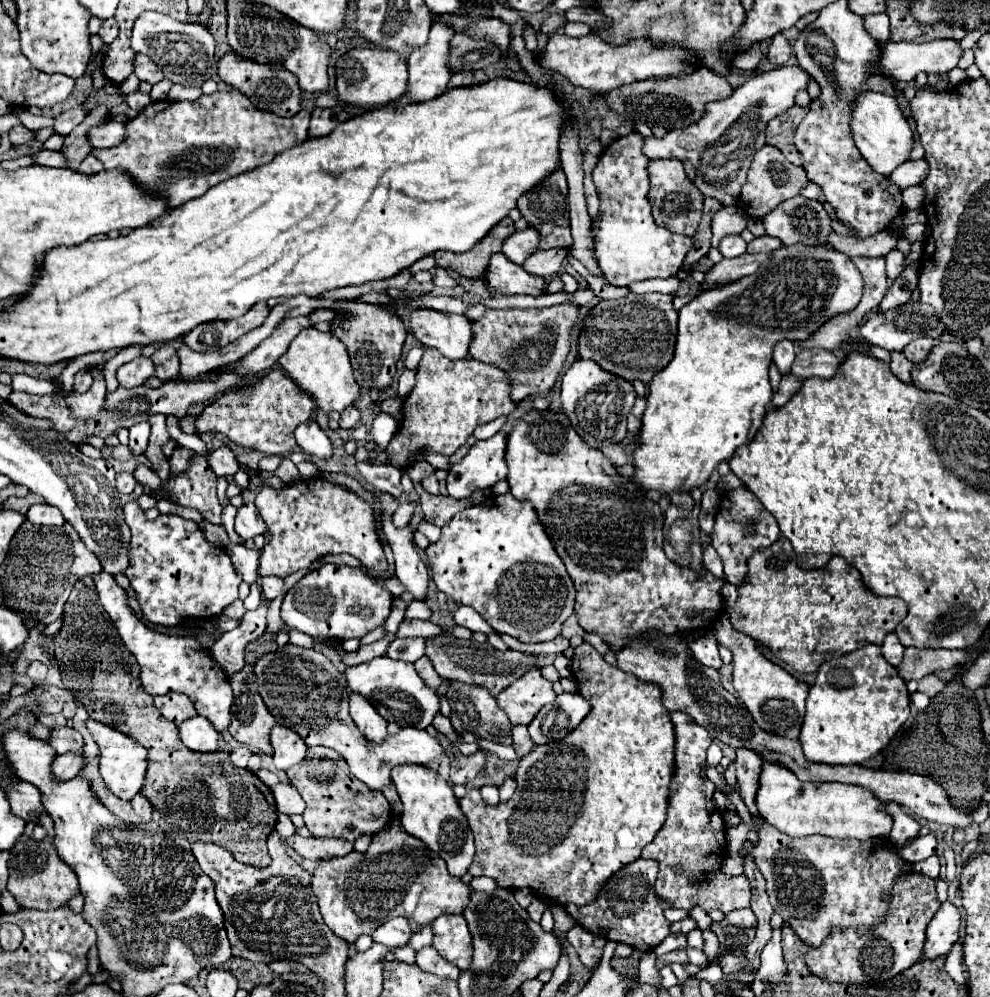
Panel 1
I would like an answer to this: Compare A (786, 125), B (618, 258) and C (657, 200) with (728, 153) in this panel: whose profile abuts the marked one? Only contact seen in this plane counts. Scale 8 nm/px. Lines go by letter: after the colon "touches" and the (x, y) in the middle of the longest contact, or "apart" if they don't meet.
A: touches (772, 119)
B: touches (644, 151)
C: touches (668, 158)

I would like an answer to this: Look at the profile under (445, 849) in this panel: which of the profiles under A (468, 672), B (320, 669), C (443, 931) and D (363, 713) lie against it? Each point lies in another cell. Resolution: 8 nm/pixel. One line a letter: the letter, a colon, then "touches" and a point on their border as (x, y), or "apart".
A: apart
B: touches (401, 764)
C: apart
D: apart

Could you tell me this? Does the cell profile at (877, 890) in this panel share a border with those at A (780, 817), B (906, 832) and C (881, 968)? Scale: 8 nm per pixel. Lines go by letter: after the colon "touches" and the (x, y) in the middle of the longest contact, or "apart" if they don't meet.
A: touches (822, 835)
B: touches (891, 842)
C: touches (865, 927)

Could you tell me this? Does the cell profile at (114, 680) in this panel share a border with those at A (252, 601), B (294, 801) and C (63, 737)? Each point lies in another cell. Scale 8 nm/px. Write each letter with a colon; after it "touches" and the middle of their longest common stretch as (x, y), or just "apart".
A: apart
B: touches (274, 800)
C: apart

